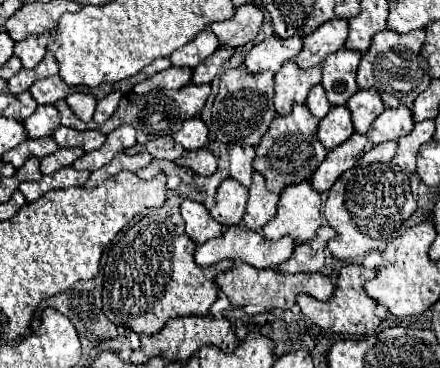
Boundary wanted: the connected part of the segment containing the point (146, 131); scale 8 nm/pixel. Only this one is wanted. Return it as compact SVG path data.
M188 83L188 85L182 87L182 89L170 89L170 91L168 91L168 89L154 89L154 91L144 93L144 95L126 93L126 95L122 95L122 99L120 99L118 111L116 111L106 123L102 123L102 125L96 125L94 121L88 121L88 123L80 121L80 119L70 111L70 107L66 105L66 101L58 101L58 103L56 103L56 109L60 111L62 125L64 125L64 127L78 129L78 131L98 129L98 131L102 131L104 135L108 135L108 133L112 133L112 131L114 131L116 127L120 127L120 125L132 125L132 127L136 129L136 133L138 133L138 143L144 145L146 141L150 141L150 139L154 139L154 137L162 137L162 135L166 135L166 133L170 133L170 135L176 133L176 131L182 127L182 123L184 123L186 119L198 117L200 111L202 111L202 107L204 107L204 103L206 103L206 99L208 99L208 95L210 95L210 85L194 85L194 83Z

